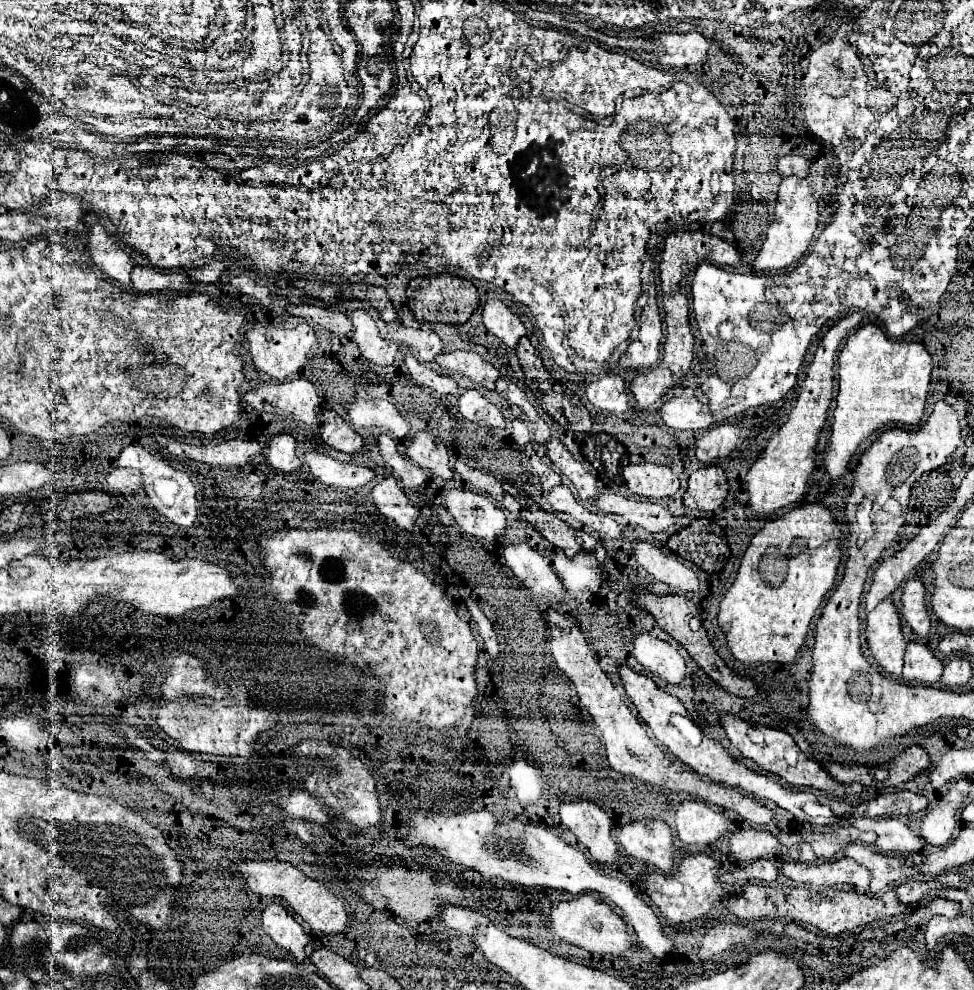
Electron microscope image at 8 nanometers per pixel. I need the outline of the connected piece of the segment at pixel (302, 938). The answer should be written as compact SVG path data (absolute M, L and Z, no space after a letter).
M272 903L264 909L262 927L272 937L272 941L282 949L290 951L298 963L304 961L304 947L308 945L308 935L280 903Z

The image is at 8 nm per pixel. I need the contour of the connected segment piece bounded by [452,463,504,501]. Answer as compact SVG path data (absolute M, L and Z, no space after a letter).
M452 463L452 467L454 467L454 471L456 471L468 485L472 485L474 489L480 489L480 491L488 493L490 497L494 497L494 499L498 499L498 501L502 501L502 497L504 497L502 485L504 485L504 483L500 483L494 475L484 473L484 471L478 471L478 469L472 469L472 467L468 467L466 463Z

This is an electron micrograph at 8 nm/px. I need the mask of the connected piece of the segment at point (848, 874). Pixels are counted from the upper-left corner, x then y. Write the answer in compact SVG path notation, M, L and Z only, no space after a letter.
M844 857L836 859L832 863L784 863L782 873L796 881L798 885L808 885L808 887L852 887L854 891L868 891L870 875L868 871L858 865L856 861Z

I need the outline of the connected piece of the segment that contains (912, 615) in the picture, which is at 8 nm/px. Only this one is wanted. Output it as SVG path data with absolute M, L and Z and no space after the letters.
M920 577L906 581L902 593L902 617L918 637L926 637L930 629L930 609L926 605L926 587Z

